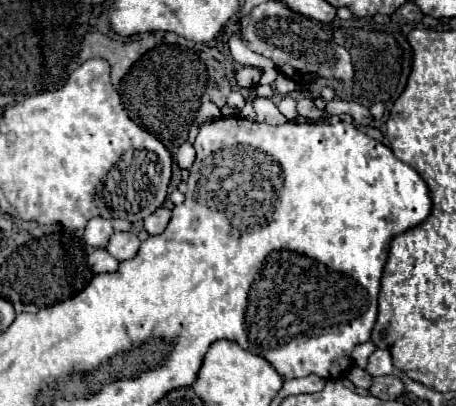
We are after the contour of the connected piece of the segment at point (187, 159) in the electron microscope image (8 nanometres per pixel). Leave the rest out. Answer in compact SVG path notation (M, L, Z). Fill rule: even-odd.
M185 142L185 144L179 148L179 152L177 152L177 164L179 164L181 170L189 170L191 164L193 164L193 160L195 160L195 150L193 150L191 144Z

